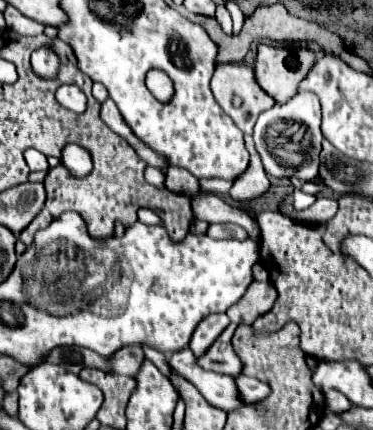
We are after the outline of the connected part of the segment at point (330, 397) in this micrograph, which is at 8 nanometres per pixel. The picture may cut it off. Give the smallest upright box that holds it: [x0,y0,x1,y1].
[325,391,351,413]

